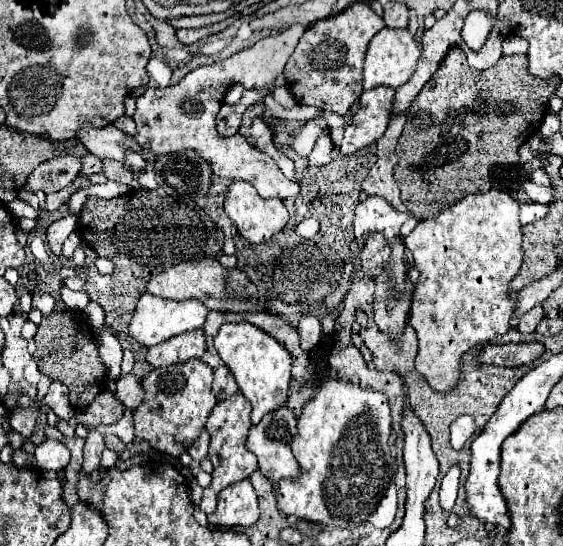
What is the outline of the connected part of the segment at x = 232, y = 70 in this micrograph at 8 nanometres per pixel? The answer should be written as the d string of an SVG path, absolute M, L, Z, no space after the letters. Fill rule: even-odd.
M293 25L283 33L269 35L255 45L231 55L229 59L223 59L215 65L201 65L193 71L189 71L177 85L165 87L165 89L147 89L141 97L137 97L137 113L133 115L137 123L137 143L155 155L169 155L169 153L183 153L187 149L195 151L201 159L205 159L211 167L211 173L223 179L243 179L251 183L257 193L263 199L277 197L281 201L299 195L299 185L293 179L293 161L287 155L281 155L273 141L271 133L267 131L265 123L257 117L253 119L251 135L253 145L247 143L247 139L237 133L231 137L219 135L215 117L219 113L219 107L223 103L227 87L239 83L247 89L261 89L277 79L279 73L283 73L283 67L291 53L295 51L305 27ZM279 165L279 167L277 167ZM283 173L289 177L285 177Z

